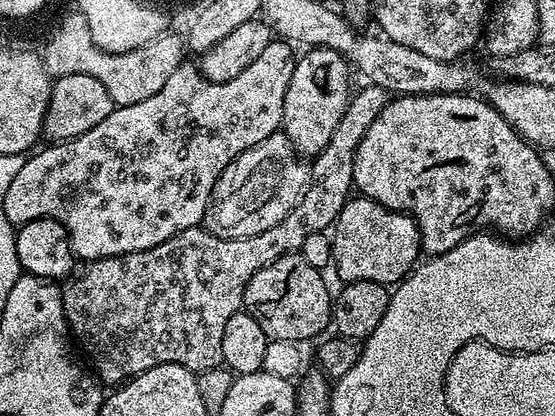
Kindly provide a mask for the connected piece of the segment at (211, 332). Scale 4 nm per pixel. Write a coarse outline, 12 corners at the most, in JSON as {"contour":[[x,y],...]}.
{"contour":[[387,90],[349,97],[274,228],[191,226],[63,287],[95,377],[221,365],[250,276],[323,234]]}

